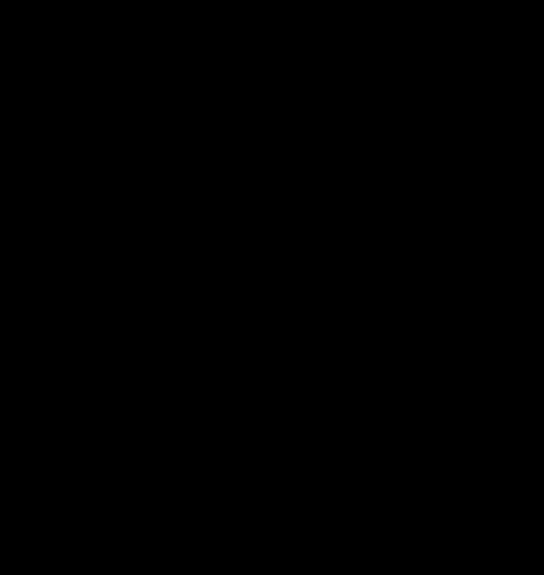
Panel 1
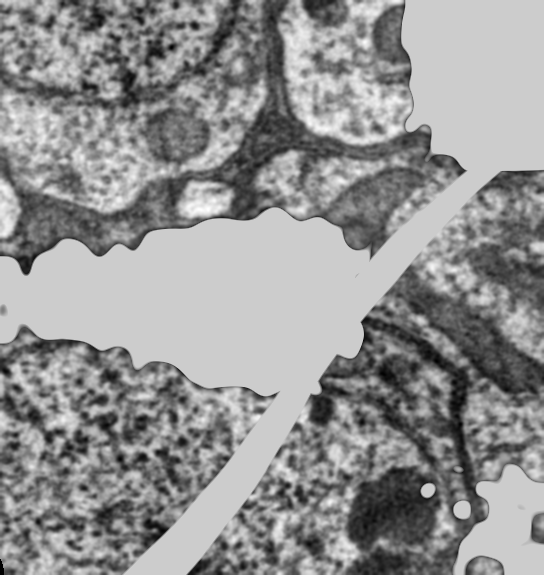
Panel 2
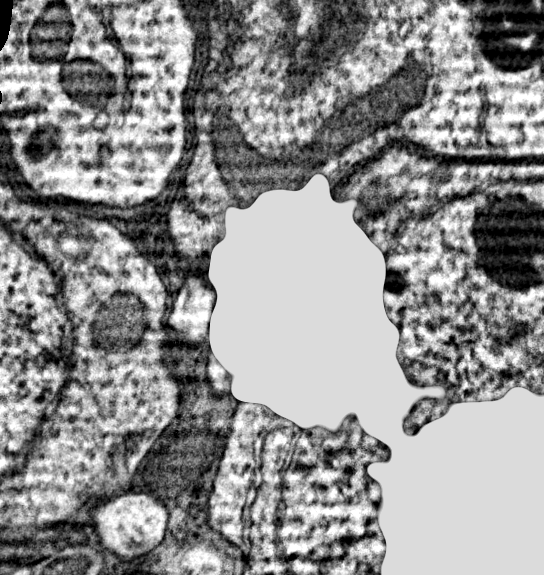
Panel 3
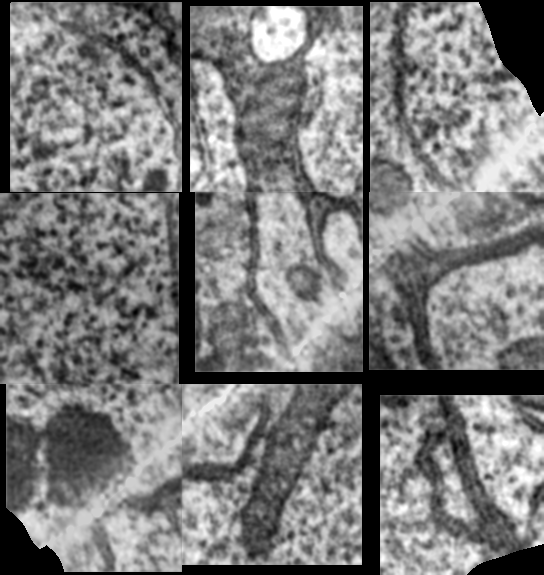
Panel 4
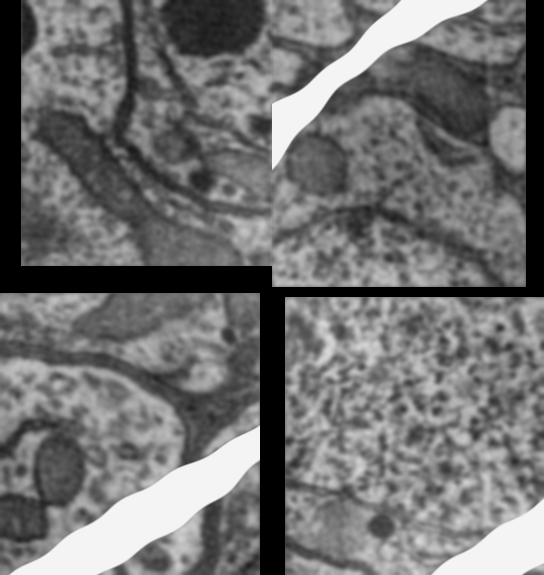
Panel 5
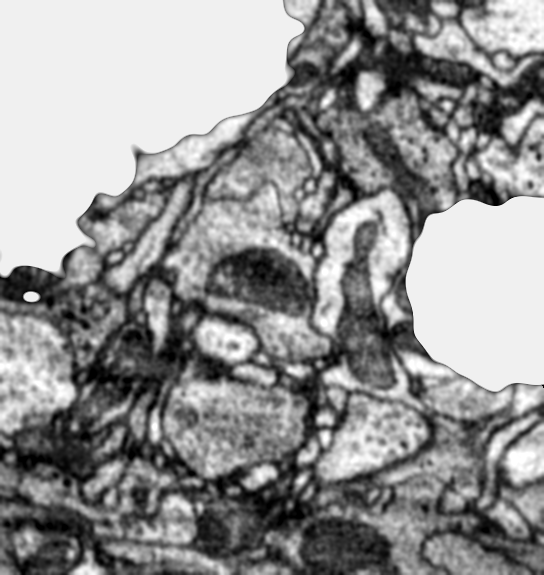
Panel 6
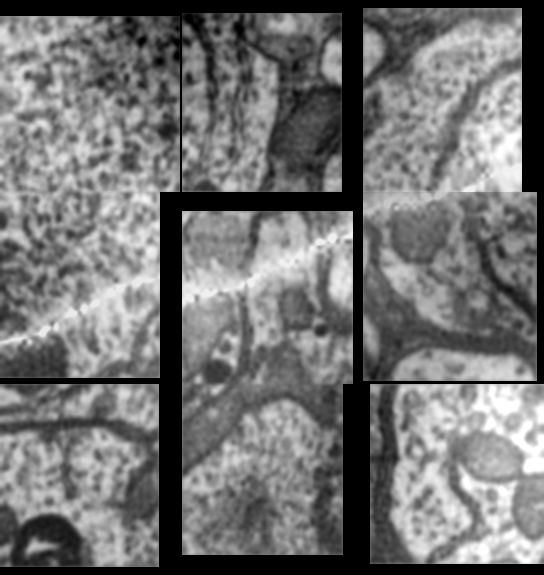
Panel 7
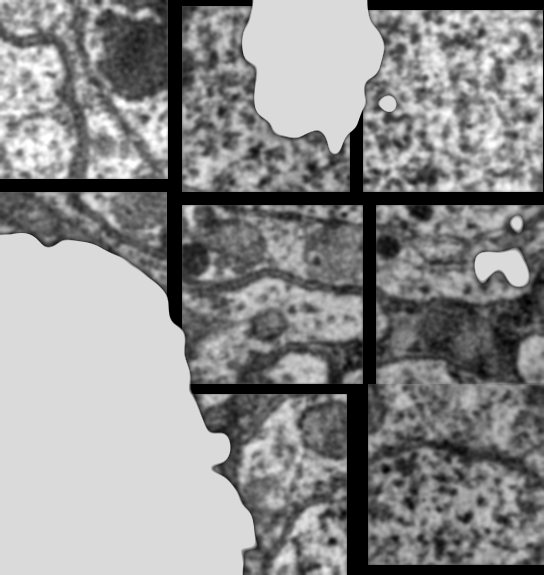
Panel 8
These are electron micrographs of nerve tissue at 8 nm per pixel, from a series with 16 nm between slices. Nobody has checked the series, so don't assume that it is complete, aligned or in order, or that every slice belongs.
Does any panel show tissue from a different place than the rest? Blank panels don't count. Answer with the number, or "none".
6

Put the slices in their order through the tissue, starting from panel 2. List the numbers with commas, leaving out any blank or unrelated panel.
2, 3, 5, 7, 8, 4

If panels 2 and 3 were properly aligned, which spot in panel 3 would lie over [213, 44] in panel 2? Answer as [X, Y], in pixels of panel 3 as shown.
[39, 264]

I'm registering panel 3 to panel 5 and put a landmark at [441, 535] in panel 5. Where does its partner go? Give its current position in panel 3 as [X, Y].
[282, 460]

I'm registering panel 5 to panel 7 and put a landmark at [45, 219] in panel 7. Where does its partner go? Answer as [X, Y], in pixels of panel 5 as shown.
[343, 378]

